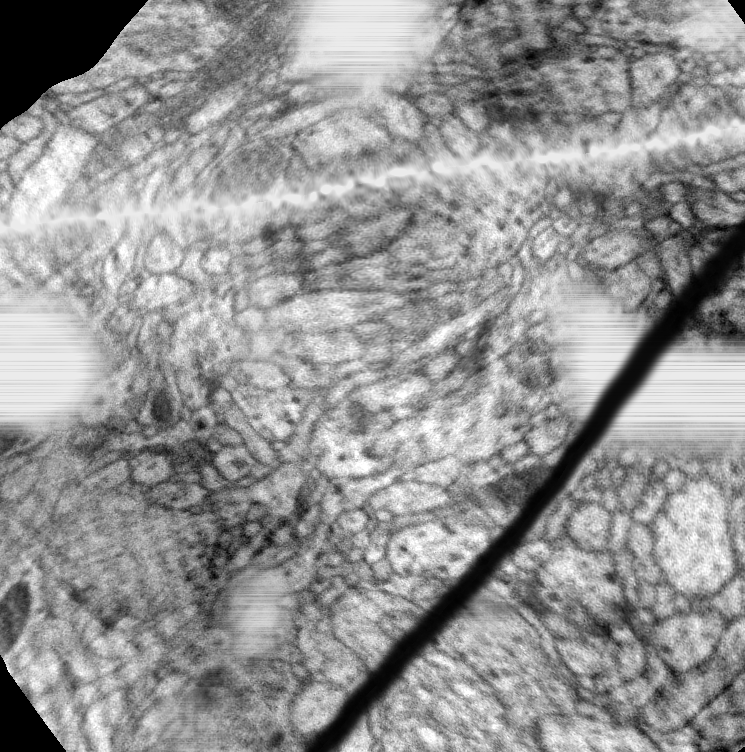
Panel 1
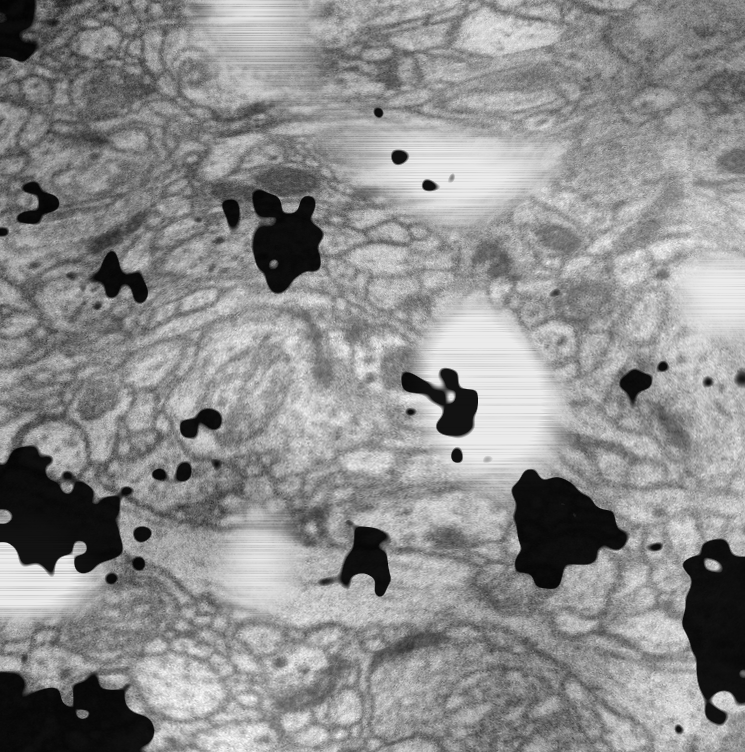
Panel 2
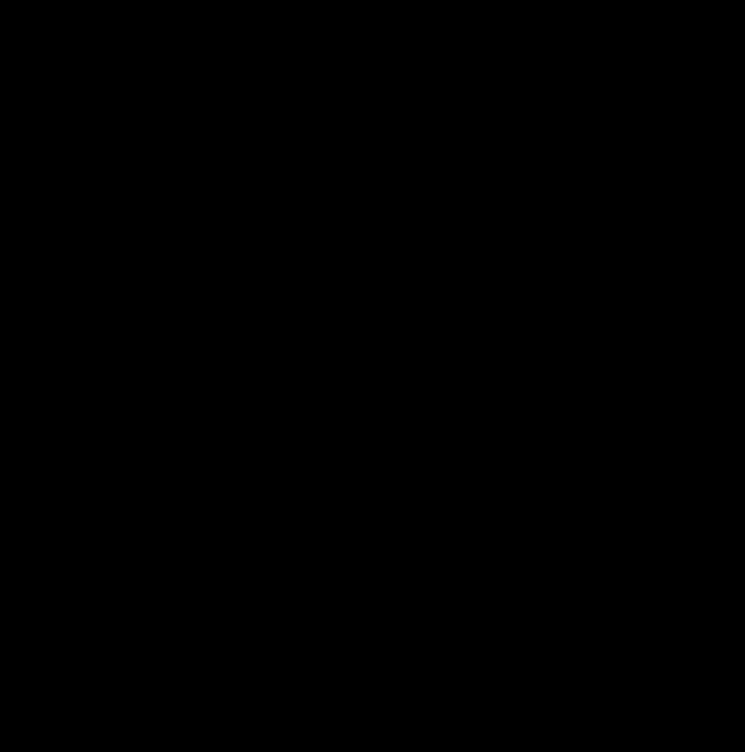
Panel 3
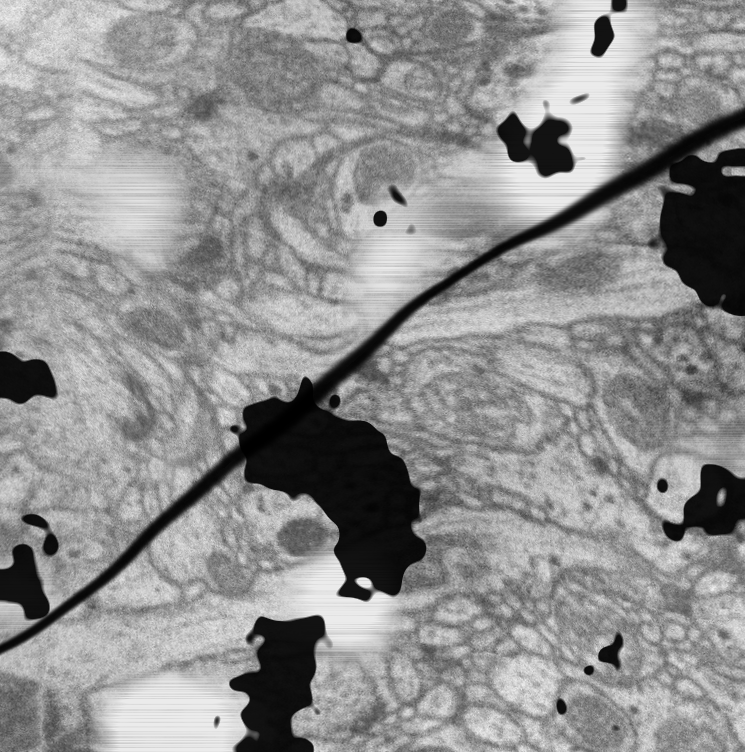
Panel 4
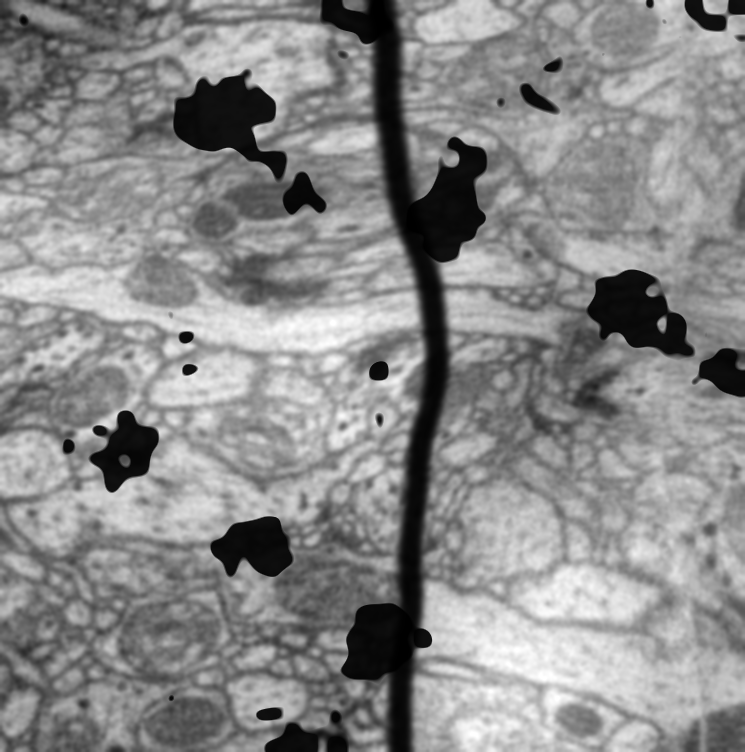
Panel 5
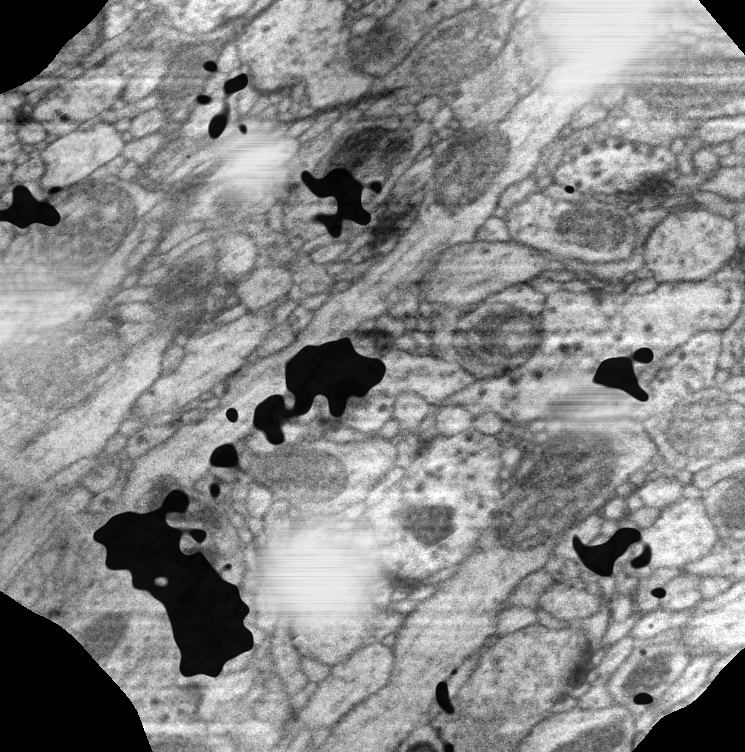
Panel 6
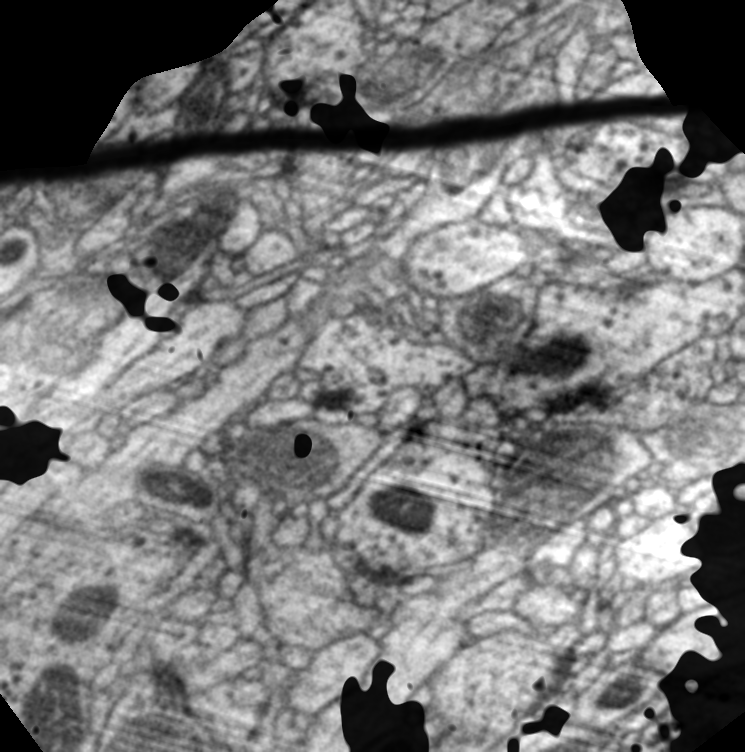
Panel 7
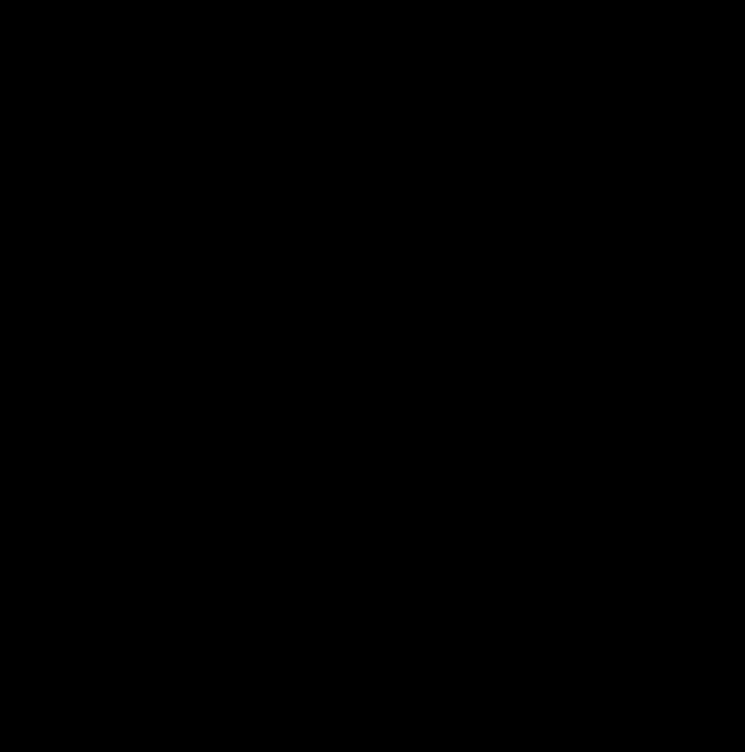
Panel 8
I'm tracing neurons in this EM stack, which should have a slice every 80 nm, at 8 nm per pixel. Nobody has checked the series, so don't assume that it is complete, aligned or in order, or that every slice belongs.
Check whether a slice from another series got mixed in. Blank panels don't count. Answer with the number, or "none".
none

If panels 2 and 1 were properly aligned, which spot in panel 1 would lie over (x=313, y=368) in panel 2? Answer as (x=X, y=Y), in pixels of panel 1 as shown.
(x=477, y=377)

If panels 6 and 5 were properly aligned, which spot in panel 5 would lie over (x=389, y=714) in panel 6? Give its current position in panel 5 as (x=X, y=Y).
(x=564, y=658)

